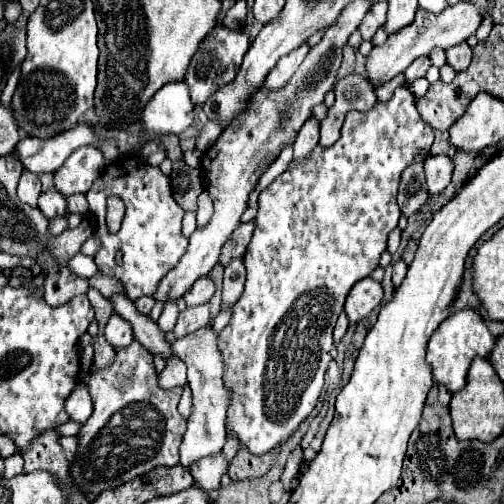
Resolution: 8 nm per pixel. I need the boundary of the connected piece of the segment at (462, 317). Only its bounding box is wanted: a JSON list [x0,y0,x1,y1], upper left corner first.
[427,308,495,394]

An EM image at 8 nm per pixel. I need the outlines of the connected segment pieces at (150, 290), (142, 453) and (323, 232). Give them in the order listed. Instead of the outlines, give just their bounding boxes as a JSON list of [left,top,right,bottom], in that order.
[[87,156,189,300],[71,340,187,498],[221,86,433,456]]

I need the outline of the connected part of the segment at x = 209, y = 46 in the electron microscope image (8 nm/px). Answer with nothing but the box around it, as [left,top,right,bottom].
[185,24,249,104]

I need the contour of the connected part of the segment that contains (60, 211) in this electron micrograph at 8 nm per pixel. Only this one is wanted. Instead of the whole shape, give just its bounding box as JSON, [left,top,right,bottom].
[37,186,67,218]

